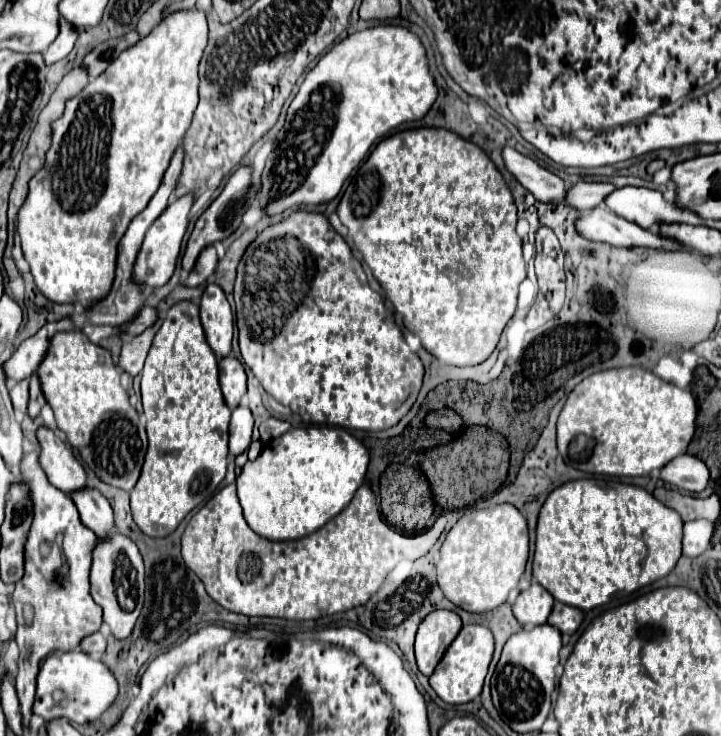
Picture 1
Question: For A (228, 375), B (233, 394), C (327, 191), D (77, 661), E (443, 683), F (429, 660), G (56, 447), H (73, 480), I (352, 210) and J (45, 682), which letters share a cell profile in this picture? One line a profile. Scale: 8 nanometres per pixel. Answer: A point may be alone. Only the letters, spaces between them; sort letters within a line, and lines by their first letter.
A B
C
D J
E
F
G H
I

